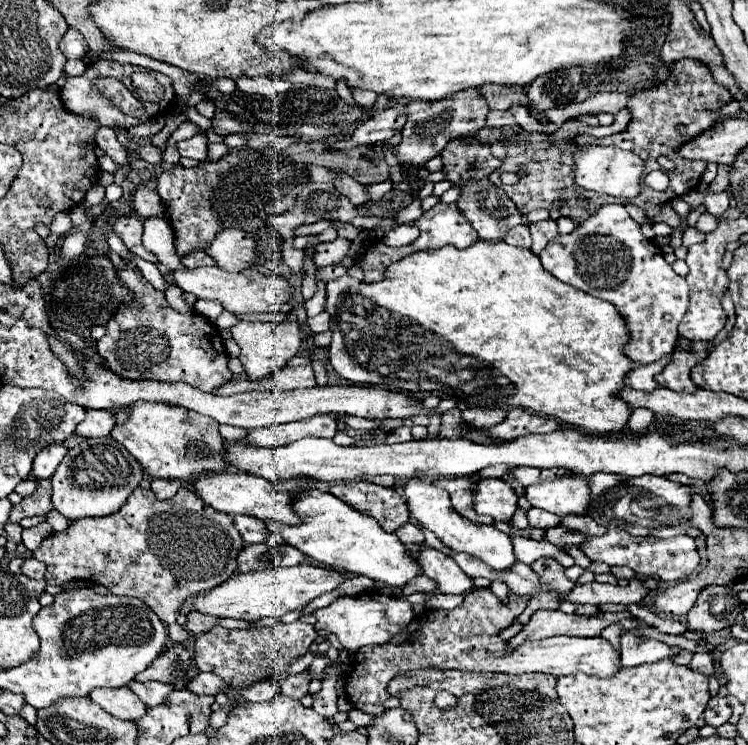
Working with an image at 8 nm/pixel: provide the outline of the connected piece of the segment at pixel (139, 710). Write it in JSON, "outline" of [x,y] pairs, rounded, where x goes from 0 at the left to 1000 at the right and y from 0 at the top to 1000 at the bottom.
{"outline":[[[158,922],[158,925],[123,925],[118,933],[126,944],[131,944],[139,954],[158,965],[171,965],[182,968],[195,960],[195,946],[171,925],[171,922]]]}

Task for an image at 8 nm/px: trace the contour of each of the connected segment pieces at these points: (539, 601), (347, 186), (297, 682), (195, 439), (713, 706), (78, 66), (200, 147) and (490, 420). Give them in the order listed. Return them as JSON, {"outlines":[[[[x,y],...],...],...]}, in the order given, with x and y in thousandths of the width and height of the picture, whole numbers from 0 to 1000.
{"outlines":[[[[733,793],[733,796],[722,796],[722,799],[711,801],[709,809],[706,809],[706,815],[693,828],[690,836],[706,836],[709,828],[711,828],[711,823],[719,820],[719,817],[749,817],[749,801],[746,801],[746,796]]],[[[455,232],[455,240],[447,243],[447,248],[449,248],[449,254],[455,254],[455,259],[463,262],[476,278],[495,272],[495,262],[492,262],[489,251],[484,251],[484,248],[481,248],[479,243],[473,243],[471,238]]],[[[404,901],[398,906],[390,906],[380,914],[374,914],[374,928],[390,938],[404,938],[406,933],[412,933],[412,917],[417,914],[414,901]]],[[[179,541],[174,544],[174,560],[155,568],[147,584],[182,613],[203,643],[238,643],[257,648],[270,635],[302,632],[307,627],[297,613],[302,600],[297,584],[291,581],[291,568],[246,546],[219,541]]],[[[952,936],[944,954],[941,954],[941,968],[952,976],[968,973],[979,960],[979,949],[971,936]]],[[[94,79],[94,82],[88,82],[88,101],[91,101],[91,103],[110,101],[110,98],[115,95],[115,90],[118,90],[118,85],[115,85],[112,79],[104,79],[104,82]]],[[[265,176],[259,184],[241,189],[238,203],[243,211],[262,213],[262,216],[275,216],[278,213],[278,184],[273,176]]],[[[623,549],[618,552],[618,562],[623,570],[634,573],[634,576],[652,576],[660,573],[666,568],[671,568],[676,560],[674,549]]]]}

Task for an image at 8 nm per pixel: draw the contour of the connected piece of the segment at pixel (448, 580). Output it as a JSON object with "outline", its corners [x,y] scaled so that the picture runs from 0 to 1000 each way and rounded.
{"outline":[[[564,732],[559,758],[567,772],[572,772],[575,777],[588,783],[586,791],[591,796],[615,799],[615,796],[626,796],[631,791],[631,777],[612,761],[612,756],[604,748],[594,745],[591,740]]]}

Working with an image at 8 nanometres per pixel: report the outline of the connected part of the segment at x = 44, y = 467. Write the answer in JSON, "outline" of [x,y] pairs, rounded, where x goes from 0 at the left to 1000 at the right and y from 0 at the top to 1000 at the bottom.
{"outline":[[[70,595],[64,597],[61,603],[51,605],[51,613],[45,616],[45,624],[43,624],[43,635],[48,643],[64,643],[72,638],[75,627],[80,624],[80,619],[86,616],[86,611],[91,608],[91,600],[83,597],[83,595]]]}

